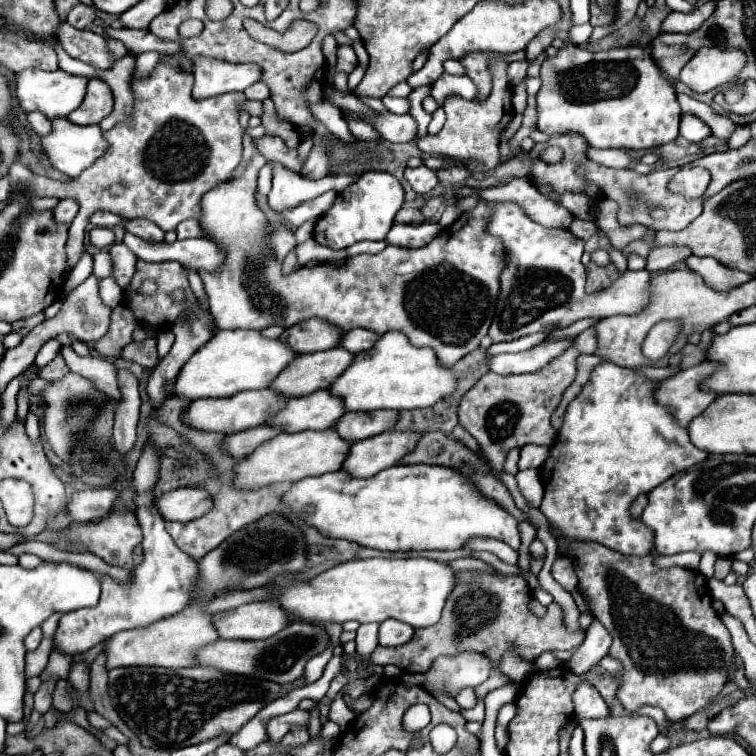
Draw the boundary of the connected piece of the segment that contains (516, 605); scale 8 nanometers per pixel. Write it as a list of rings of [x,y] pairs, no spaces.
[[[455,559],[449,561],[449,567],[457,573],[457,585],[445,601],[439,623],[415,629],[413,639],[401,647],[377,647],[371,653],[371,663],[383,667],[393,663],[405,673],[425,673],[441,655],[453,657],[463,651],[477,651],[493,661],[499,661],[507,649],[515,647],[521,657],[533,661],[543,651],[571,651],[583,643],[583,631],[569,633],[565,629],[563,611],[557,603],[547,607],[543,619],[529,611],[533,595],[529,595],[531,587],[523,577],[501,575],[477,559]]]

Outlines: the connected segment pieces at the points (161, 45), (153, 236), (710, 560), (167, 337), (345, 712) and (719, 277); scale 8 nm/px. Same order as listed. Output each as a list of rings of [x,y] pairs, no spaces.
[[[105,27],[105,33],[111,39],[121,39],[131,55],[141,55],[145,51],[163,51],[167,55],[179,53],[175,43],[161,41],[155,35],[151,35],[147,29],[121,29],[121,31],[115,31],[111,27]]]
[[[131,219],[127,221],[125,229],[145,241],[165,241],[165,233],[151,221],[145,221],[145,219]]]
[[[703,553],[699,564],[699,572],[707,579],[714,575],[715,555],[713,553]]]
[[[165,329],[165,331],[161,331],[159,335],[157,335],[157,341],[159,341],[159,345],[157,345],[157,351],[159,351],[159,357],[165,357],[167,353],[169,353],[169,349],[171,349],[171,345],[173,345],[173,333],[169,331],[169,329]]]
[[[337,695],[337,699],[333,701],[331,705],[331,711],[329,711],[329,719],[333,719],[333,723],[337,723],[343,731],[349,727],[349,723],[355,719],[355,713],[345,705],[343,697]]]
[[[691,255],[685,259],[685,265],[687,265],[687,269],[699,273],[711,289],[719,289],[719,291],[729,291],[751,279],[751,275],[747,275],[743,271],[733,271],[733,269],[721,265],[717,259],[709,259],[709,257]]]

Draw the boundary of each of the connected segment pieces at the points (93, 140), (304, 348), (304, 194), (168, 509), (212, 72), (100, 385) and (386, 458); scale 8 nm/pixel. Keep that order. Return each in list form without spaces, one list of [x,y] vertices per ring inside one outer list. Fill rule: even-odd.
[[[51,119],[53,131],[41,137],[41,143],[55,169],[77,179],[93,161],[109,151],[109,143],[103,137],[101,127],[81,127],[67,119]]]
[[[307,319],[285,329],[283,337],[289,341],[293,353],[303,355],[303,353],[315,353],[315,351],[337,347],[343,333],[337,327],[329,325],[327,321]]]
[[[271,165],[271,167],[273,167],[273,189],[269,193],[269,207],[275,213],[283,213],[287,209],[301,205],[303,201],[311,201],[329,189],[343,191],[345,187],[357,181],[355,175],[331,175],[317,181],[309,181],[303,179],[299,173],[285,169],[283,165]]]
[[[181,487],[155,499],[157,511],[165,521],[193,521],[211,509],[207,491],[197,487]]]
[[[199,57],[193,63],[193,97],[207,99],[223,93],[243,91],[261,79],[257,65],[235,65],[217,59]]]
[[[69,345],[61,347],[61,357],[65,359],[67,367],[73,373],[89,379],[95,385],[95,389],[109,395],[111,399],[119,399],[115,365],[111,365],[103,357],[79,357],[79,355],[75,355],[75,351]]]
[[[387,431],[369,439],[355,441],[341,465],[341,471],[355,479],[367,479],[375,473],[397,465],[397,461],[413,451],[419,441],[419,433]]]

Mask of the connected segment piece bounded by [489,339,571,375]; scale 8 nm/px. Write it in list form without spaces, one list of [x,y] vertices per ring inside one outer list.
[[[571,339],[565,341],[545,341],[521,353],[499,353],[489,359],[489,371],[499,375],[517,375],[533,373],[545,367],[551,359],[561,355],[571,345]]]

